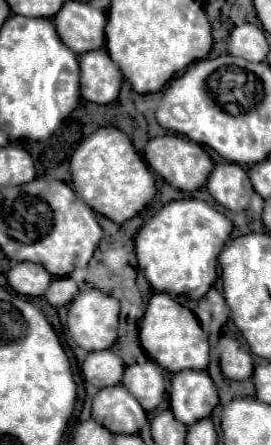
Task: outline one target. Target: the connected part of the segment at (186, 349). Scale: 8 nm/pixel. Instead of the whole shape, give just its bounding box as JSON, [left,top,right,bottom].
[140,287,229,372]

